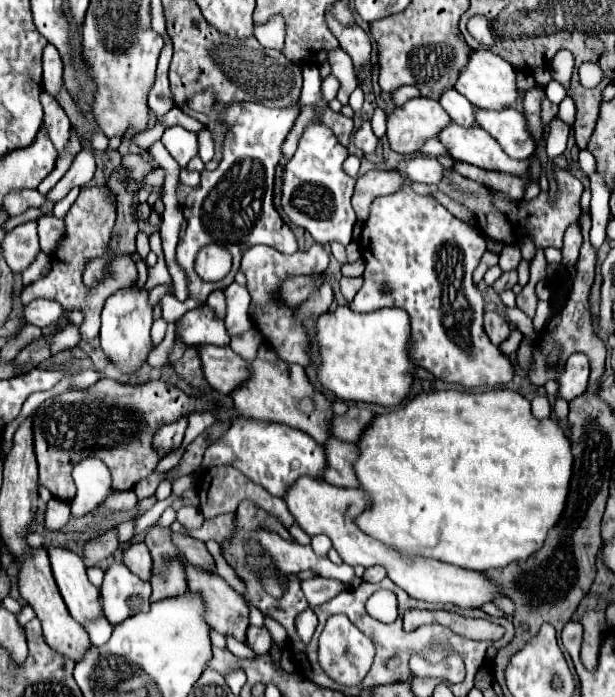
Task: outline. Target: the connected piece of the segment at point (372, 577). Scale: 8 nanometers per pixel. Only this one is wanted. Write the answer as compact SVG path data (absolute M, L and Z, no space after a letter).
M371 566L371 568L367 568L365 574L363 574L363 580L365 580L365 582L373 582L373 584L381 582L383 578L385 578L385 570L383 570L381 566Z

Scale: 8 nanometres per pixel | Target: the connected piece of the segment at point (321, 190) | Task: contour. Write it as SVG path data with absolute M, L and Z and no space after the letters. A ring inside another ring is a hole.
M321 122L309 124L303 132L297 152L285 166L283 174L283 212L291 224L303 226L311 232L319 244L339 242L347 246L351 242L355 210L351 208L351 196L355 180L343 172L343 162L349 156L347 148L339 144L335 134Z

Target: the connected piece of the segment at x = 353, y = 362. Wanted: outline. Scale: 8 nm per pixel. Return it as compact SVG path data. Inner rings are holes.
M337 306L319 318L317 338L321 348L319 380L337 398L397 406L411 392L415 362L409 356L411 326L409 314L403 308L381 308L371 314L357 314L351 312L349 306Z

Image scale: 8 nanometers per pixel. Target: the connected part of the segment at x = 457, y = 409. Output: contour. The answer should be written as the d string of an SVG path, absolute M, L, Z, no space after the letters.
M497 388L489 392L459 392L459 390L443 390L443 392L429 392L429 394L419 394L411 402L407 402L403 408L387 414L375 416L373 424L365 430L363 438L357 442L361 456L355 462L355 474L361 482L361 490L365 490L371 496L371 510L363 512L357 518L357 524L363 532L373 536L375 540L387 544L389 548L401 552L407 558L433 558L441 560L447 564L455 564L465 570L493 570L493 568L503 568L511 562L527 560L533 552L537 552L543 542L547 540L549 530L555 528L559 522L565 502L569 496L569 482L571 482L571 468L573 468L573 454L571 454L571 444L569 438L565 436L565 430L561 428L559 420L555 418L545 418L537 420L531 414L531 402L523 398L519 392L507 390L507 388Z

